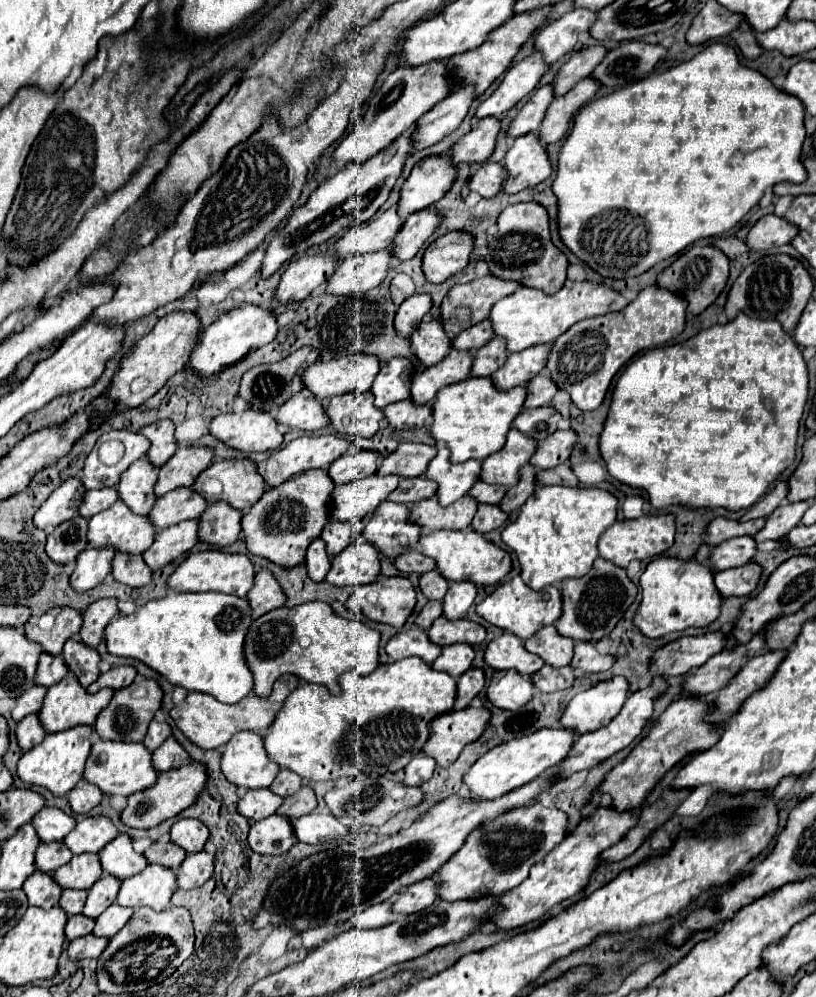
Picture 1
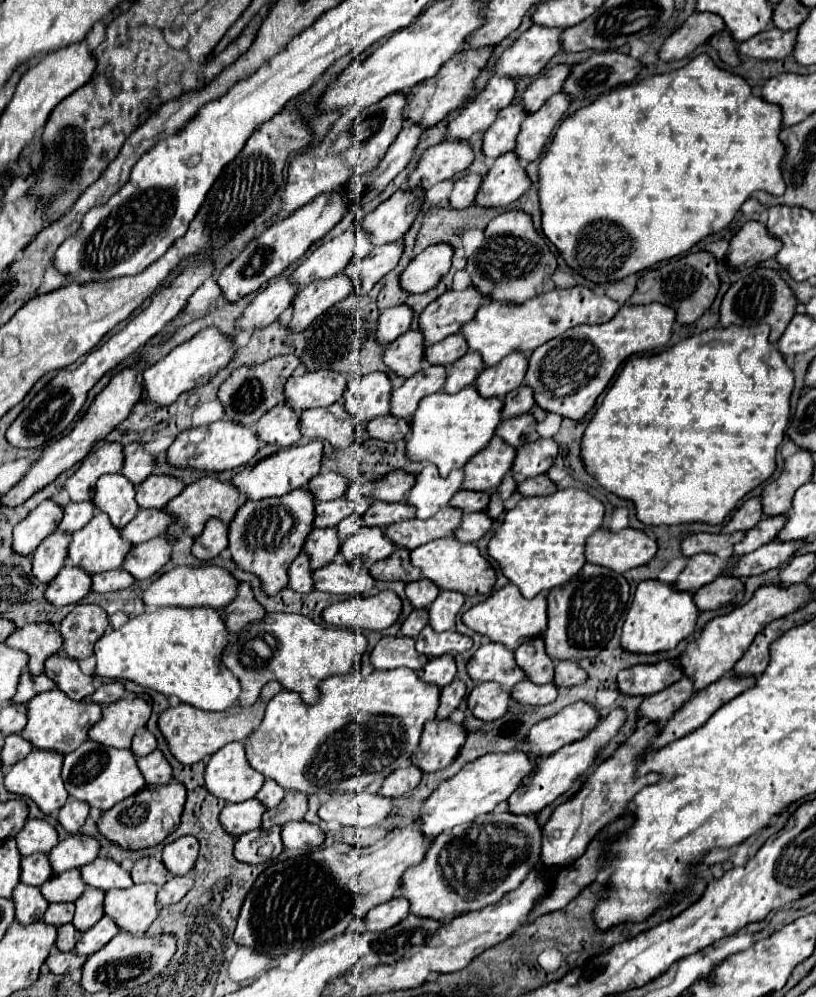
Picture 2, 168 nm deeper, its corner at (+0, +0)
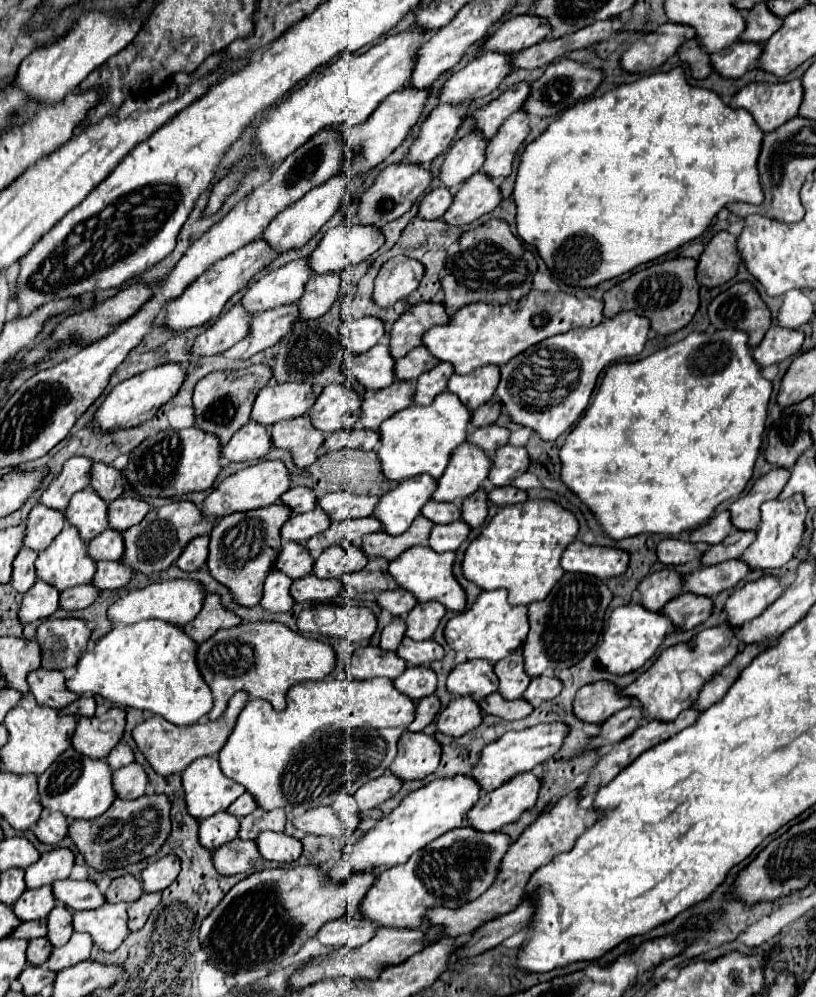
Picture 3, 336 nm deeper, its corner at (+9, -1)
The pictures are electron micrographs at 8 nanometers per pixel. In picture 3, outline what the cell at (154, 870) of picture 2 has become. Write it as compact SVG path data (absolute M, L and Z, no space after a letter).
M120 876L116 880L112 880L112 884L108 886L108 890L104 892L106 902L134 902L142 896L142 886L138 882L138 878L134 876Z

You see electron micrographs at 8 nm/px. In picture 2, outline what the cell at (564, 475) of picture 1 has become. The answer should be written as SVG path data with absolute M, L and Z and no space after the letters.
M547 473L531 477L527 481L521 481L517 487L519 493L523 493L525 497L533 497L533 495L551 495L557 491L557 485L549 479Z

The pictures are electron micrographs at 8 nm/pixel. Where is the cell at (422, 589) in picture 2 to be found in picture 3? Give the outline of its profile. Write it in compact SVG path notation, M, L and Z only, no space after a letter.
M392 590L392 592L382 592L378 596L378 606L382 610L388 610L392 616L404 618L416 604L416 598L408 590Z

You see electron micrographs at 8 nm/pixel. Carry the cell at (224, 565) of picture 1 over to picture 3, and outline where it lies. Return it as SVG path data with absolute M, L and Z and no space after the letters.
M194 580L156 582L156 584L150 584L146 588L132 590L124 598L118 598L108 610L108 620L114 626L116 624L126 624L128 626L128 624L136 624L140 620L158 618L158 620L164 620L164 622L170 622L170 624L182 628L182 626L186 626L188 622L192 622L196 618L198 610L202 610L202 598L204 598L204 588Z

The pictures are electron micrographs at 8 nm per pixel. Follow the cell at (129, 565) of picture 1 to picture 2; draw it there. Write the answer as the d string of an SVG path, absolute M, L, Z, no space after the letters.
M123 569L107 571L107 573L95 573L93 575L93 591L97 593L107 593L107 591L119 591L127 589L135 583L135 577Z

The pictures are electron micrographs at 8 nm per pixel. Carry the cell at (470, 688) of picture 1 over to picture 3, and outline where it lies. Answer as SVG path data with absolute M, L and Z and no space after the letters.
M426 696L426 698L418 700L416 712L414 712L414 722L408 726L408 730L420 732L422 728L426 728L436 718L438 712L440 712L440 700L436 696Z

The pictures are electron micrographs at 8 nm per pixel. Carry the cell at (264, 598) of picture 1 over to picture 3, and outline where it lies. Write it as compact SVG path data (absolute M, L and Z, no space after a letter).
M206 594L200 614L194 618L194 622L184 626L184 632L196 644L202 644L210 636L214 636L220 628L234 628L240 622L242 620L236 614L232 614L232 612L228 612L220 606L220 596L218 594Z

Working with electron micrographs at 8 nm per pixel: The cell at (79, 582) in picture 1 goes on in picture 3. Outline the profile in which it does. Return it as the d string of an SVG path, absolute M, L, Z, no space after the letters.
M36 582L26 594L18 608L18 620L22 624L42 620L52 616L58 610L58 590L54 586L46 586L46 582Z

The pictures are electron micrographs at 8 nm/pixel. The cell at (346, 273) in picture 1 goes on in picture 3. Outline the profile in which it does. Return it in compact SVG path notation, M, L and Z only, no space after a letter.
M296 304L290 306L278 306L274 310L266 310L266 314L258 314L250 322L250 346L240 356L240 360L246 360L270 346L274 346L282 336L286 336L292 326L298 320L298 308Z

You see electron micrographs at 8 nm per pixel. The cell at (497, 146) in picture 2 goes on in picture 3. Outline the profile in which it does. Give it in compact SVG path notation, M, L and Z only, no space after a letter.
M470 132L462 140L456 140L440 166L438 178L444 188L452 190L460 182L468 180L482 168L482 150L486 150L486 140L478 132Z

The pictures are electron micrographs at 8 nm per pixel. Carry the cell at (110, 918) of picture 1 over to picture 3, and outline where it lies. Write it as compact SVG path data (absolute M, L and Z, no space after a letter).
M72 934L72 938L64 946L54 948L50 952L48 970L60 972L68 966L84 962L90 958L90 950L92 950L92 942L90 938L86 938L86 934Z

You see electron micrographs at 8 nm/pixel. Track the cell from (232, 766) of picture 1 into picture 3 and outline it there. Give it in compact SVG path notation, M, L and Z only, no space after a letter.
M206 756L192 762L192 766L182 772L182 788L188 814L196 820L204 820L226 810L238 796L244 794L242 786L230 782L230 778L218 770L216 756Z

